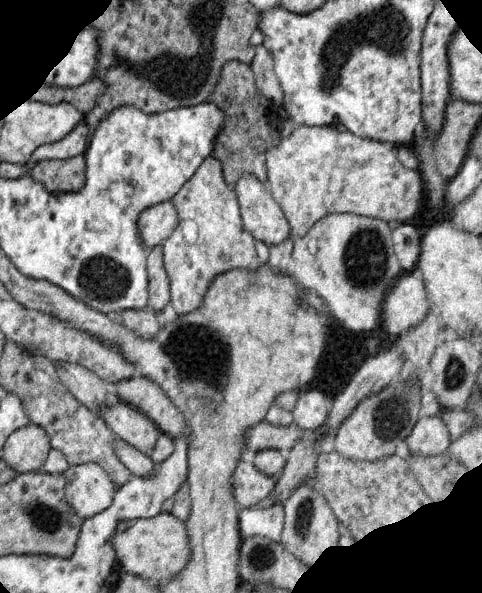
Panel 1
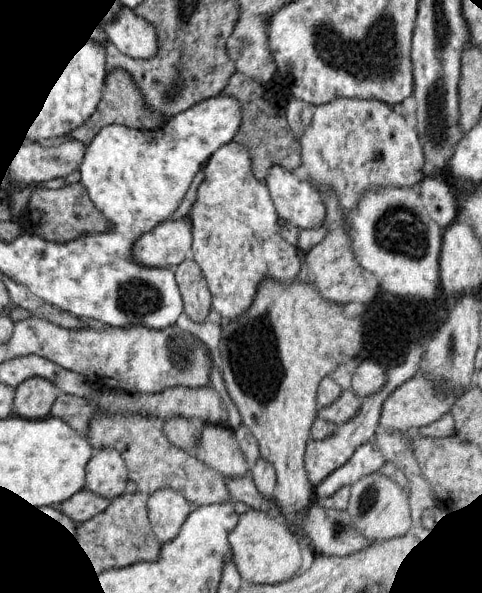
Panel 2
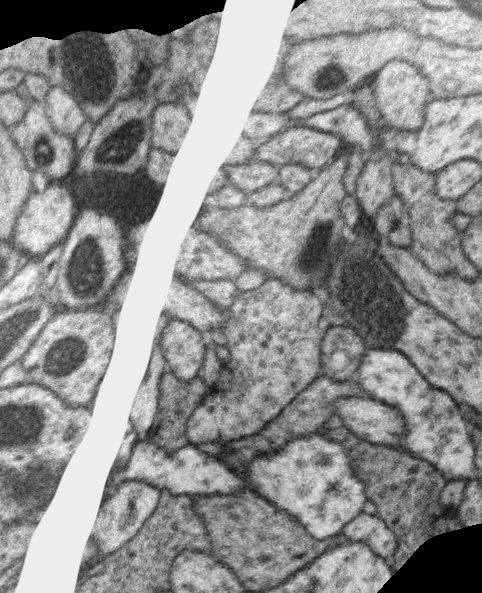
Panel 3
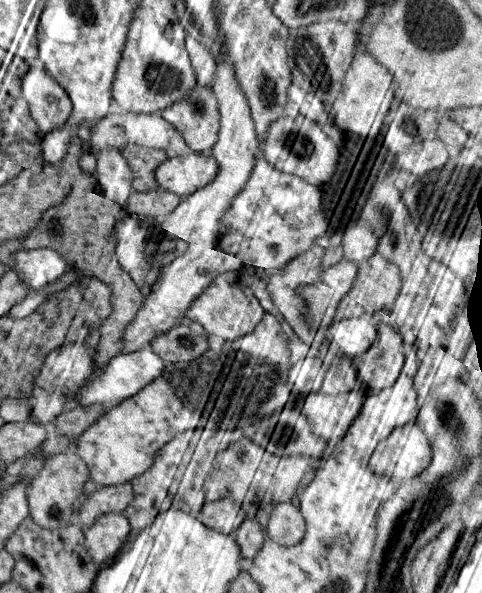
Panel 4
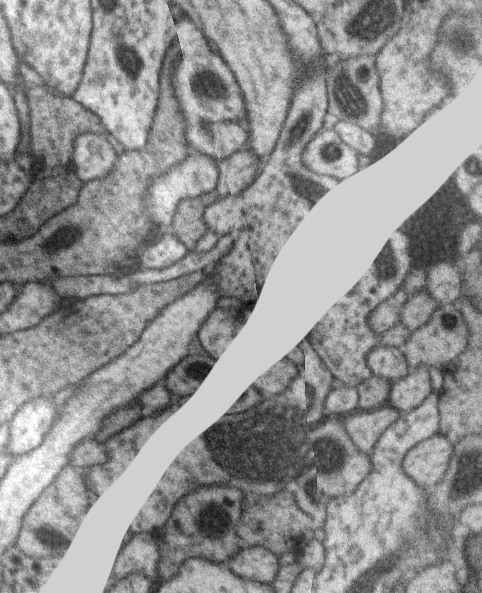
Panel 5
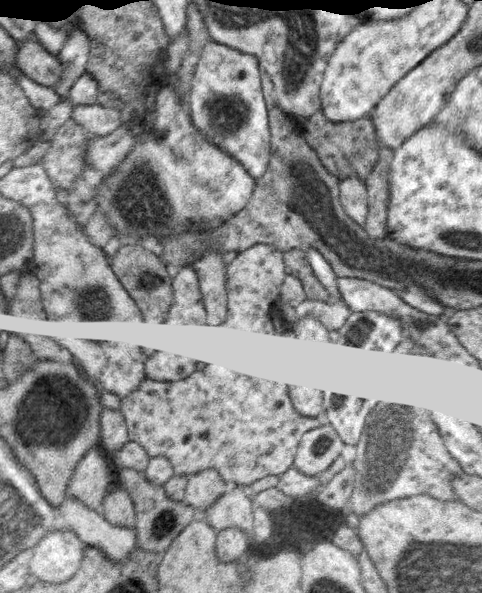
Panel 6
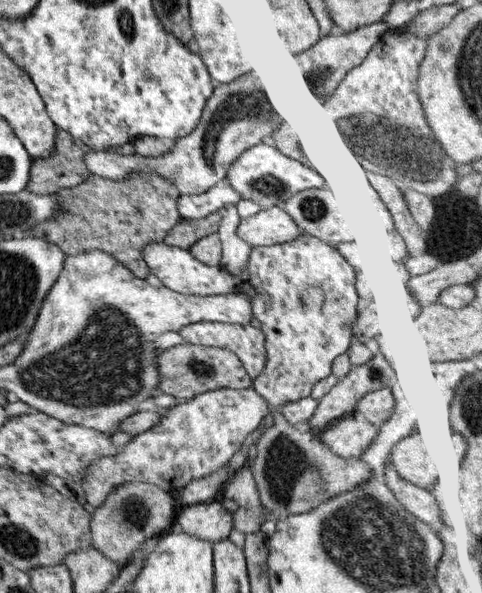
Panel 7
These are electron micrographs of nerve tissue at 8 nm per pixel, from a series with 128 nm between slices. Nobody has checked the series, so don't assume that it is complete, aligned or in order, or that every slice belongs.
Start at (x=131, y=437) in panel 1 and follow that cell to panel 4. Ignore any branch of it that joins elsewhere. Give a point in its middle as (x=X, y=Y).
(x=330, y=415)

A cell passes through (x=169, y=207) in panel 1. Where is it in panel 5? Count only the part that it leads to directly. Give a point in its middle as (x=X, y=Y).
(x=29, y=426)

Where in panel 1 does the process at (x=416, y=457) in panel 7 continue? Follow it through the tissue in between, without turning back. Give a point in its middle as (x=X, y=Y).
(x=156, y=548)

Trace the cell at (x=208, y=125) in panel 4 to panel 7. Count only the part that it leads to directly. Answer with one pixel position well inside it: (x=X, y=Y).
(x=235, y=252)

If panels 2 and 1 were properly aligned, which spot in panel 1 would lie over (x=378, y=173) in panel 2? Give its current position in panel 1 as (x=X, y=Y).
(x=360, y=217)

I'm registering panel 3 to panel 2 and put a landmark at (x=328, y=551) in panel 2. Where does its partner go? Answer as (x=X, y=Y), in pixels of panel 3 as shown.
(x=370, y=59)

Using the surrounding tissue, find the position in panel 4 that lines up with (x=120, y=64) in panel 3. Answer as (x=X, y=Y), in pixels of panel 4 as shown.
(x=454, y=237)

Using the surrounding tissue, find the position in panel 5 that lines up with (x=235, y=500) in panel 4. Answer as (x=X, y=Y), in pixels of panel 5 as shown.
(x=259, y=554)

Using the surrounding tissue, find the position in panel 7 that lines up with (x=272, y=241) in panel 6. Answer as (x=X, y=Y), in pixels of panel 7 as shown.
(x=152, y=257)

